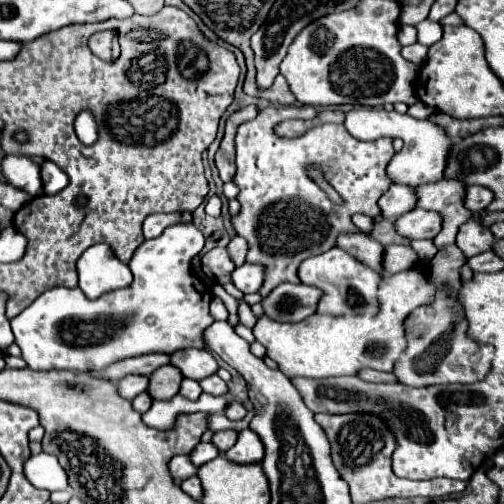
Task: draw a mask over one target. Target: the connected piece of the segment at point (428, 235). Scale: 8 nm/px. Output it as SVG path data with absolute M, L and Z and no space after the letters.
M412 209L394 221L394 229L398 235L406 239L434 239L440 231L440 219L432 211Z

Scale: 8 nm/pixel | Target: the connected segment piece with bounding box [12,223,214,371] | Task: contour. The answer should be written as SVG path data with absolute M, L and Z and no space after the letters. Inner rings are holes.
M178 223L166 227L164 233L156 239L144 241L134 257L128 261L128 267L134 275L132 285L126 289L110 291L96 301L88 299L78 287L54 287L38 297L26 311L12 319L12 331L16 345L22 349L22 359L34 371L52 371L52 369L76 369L76 371L100 371L110 363L116 363L126 357L166 353L172 355L180 349L208 349L204 331L214 323L208 313L212 301L212 289L198 275L192 273L190 263L202 251L204 235L192 223Z

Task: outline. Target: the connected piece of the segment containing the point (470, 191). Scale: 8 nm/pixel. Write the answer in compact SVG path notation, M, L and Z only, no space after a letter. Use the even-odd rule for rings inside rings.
M478 185L466 187L464 205L466 205L466 209L468 209L468 211L478 213L478 211L486 209L490 201L492 201L492 193L490 193L486 187L478 187Z

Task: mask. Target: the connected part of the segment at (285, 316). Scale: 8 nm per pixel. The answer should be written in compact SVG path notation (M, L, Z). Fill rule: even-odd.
M282 283L266 299L262 299L264 313L278 321L302 321L306 315L316 311L320 291L316 287L306 287L302 283Z

